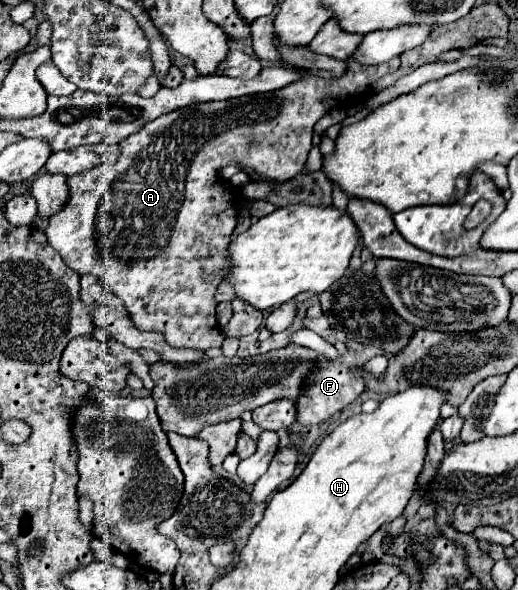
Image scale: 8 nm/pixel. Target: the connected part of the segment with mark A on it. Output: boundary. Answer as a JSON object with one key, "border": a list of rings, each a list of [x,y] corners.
{"border":[[[349,57],[341,77],[321,79],[297,69],[301,77],[273,93],[209,101],[171,111],[127,137],[121,143],[123,153],[115,165],[97,165],[87,173],[67,177],[69,201],[49,219],[47,241],[73,271],[79,275],[97,275],[111,293],[119,295],[141,331],[159,331],[173,347],[203,351],[221,347],[225,337],[215,319],[215,291],[229,269],[229,237],[239,221],[239,193],[235,187],[225,187],[223,177],[219,177],[221,169],[237,165],[257,173],[261,171],[269,179],[293,179],[307,161],[313,125],[327,111],[355,101],[379,77],[397,67],[399,57],[381,65],[363,65],[355,57]]]}

